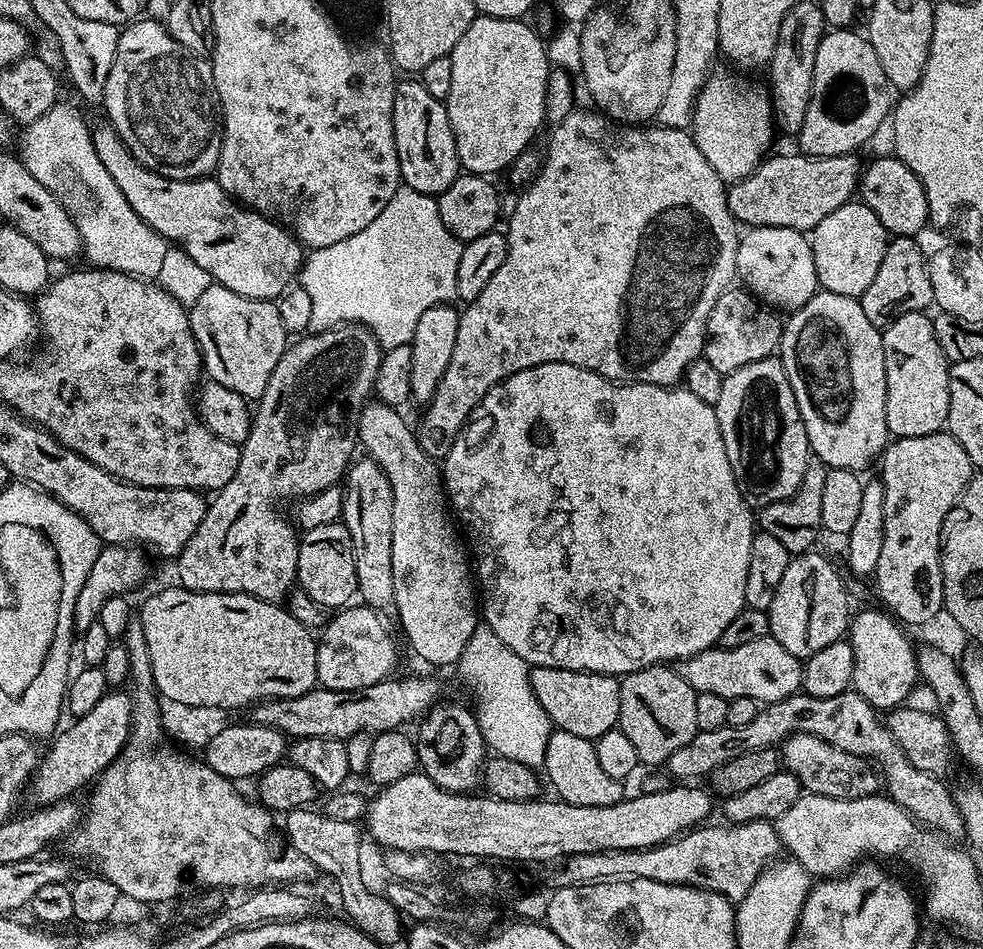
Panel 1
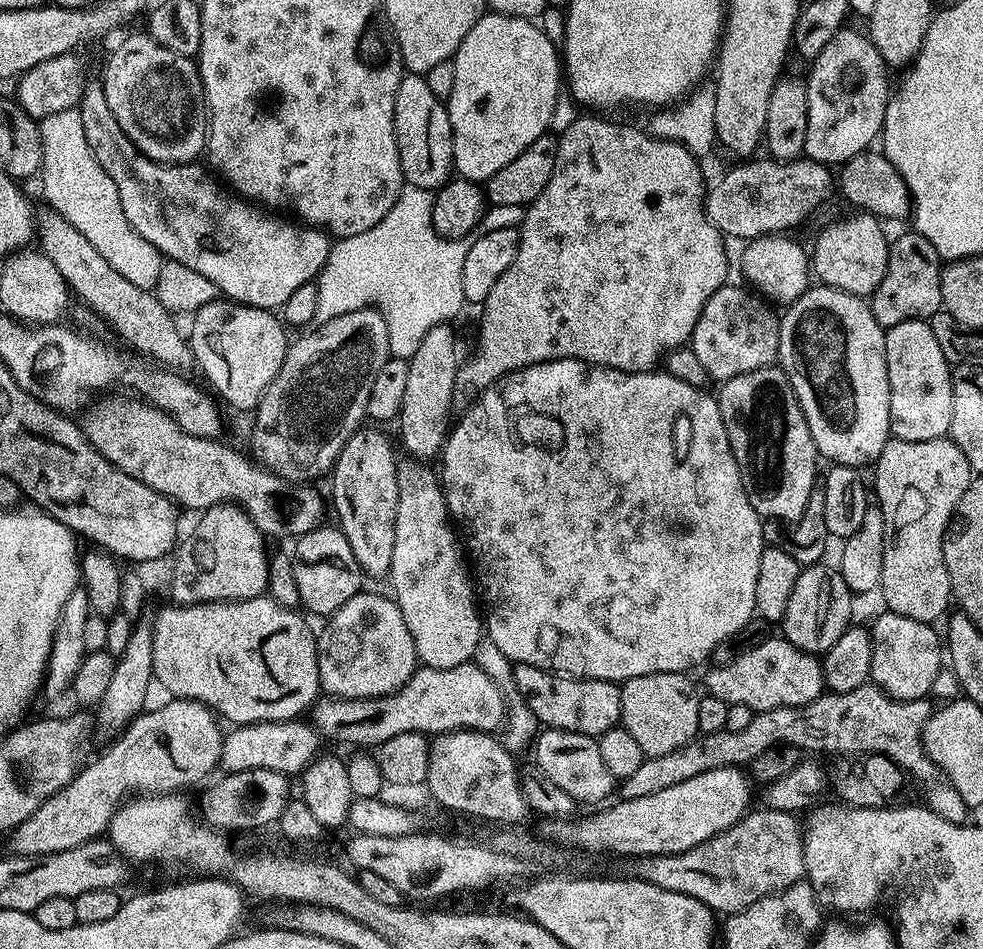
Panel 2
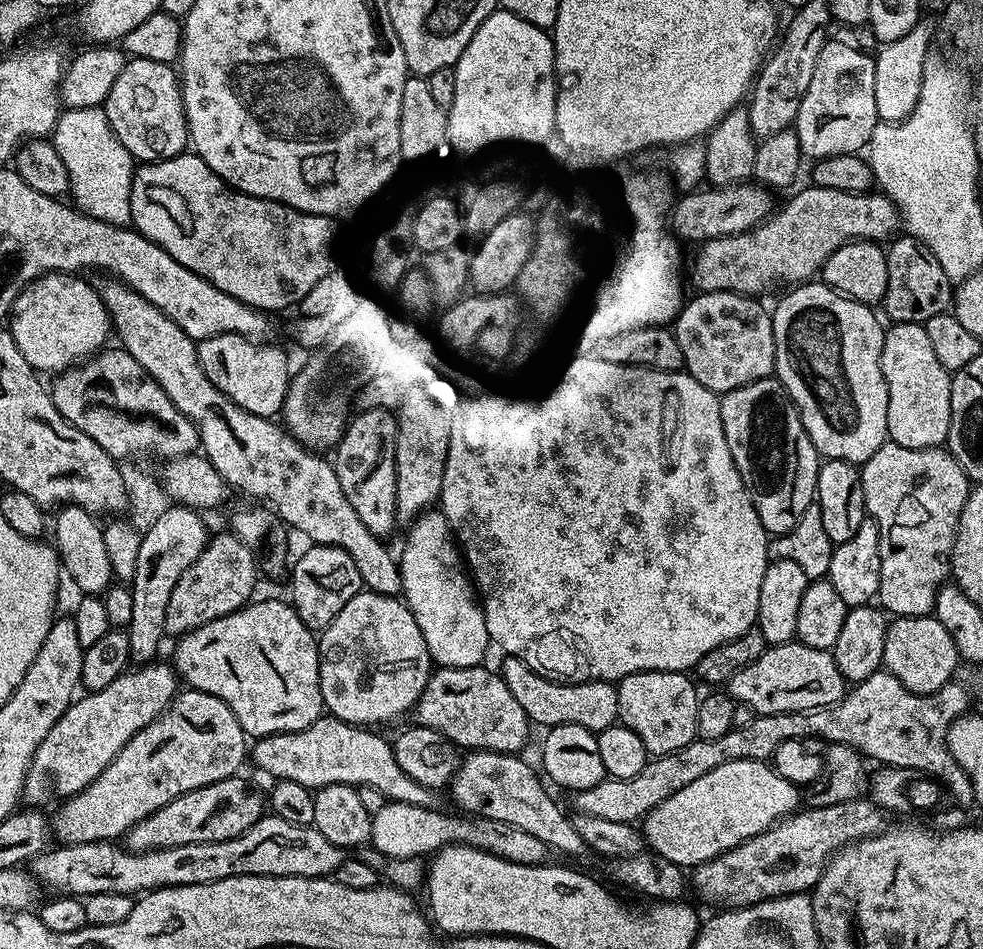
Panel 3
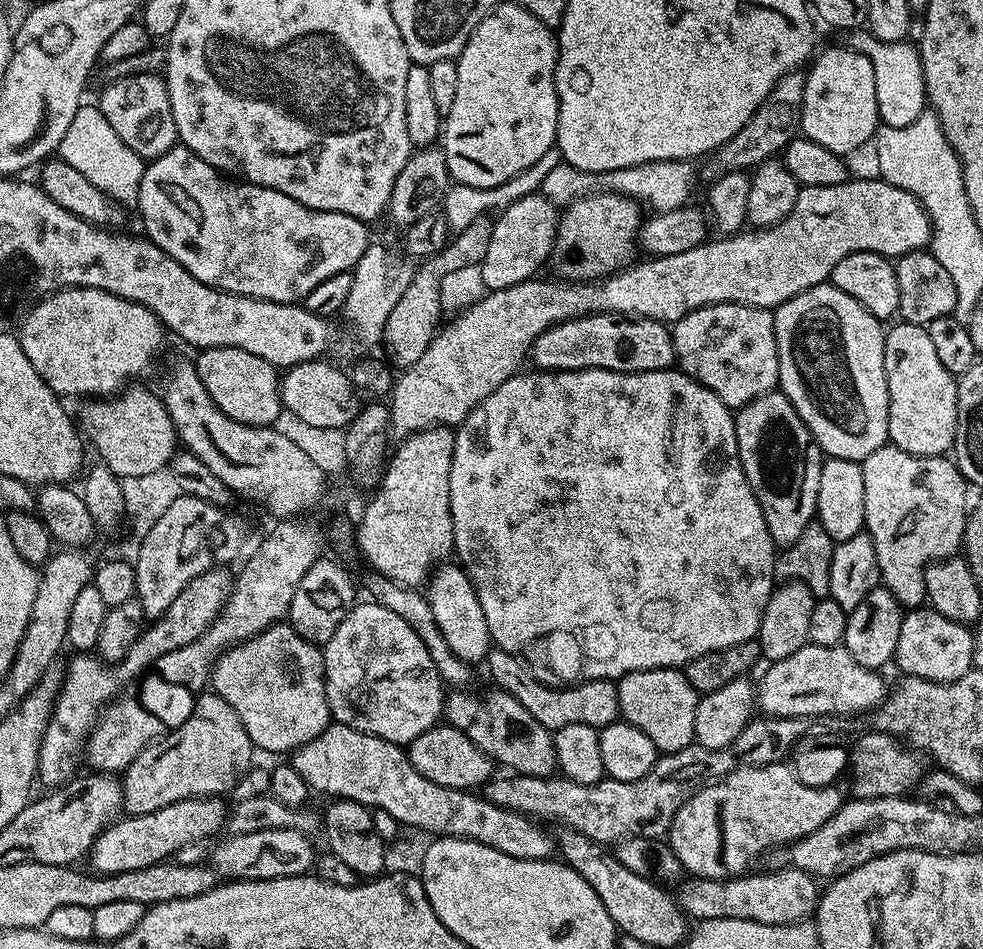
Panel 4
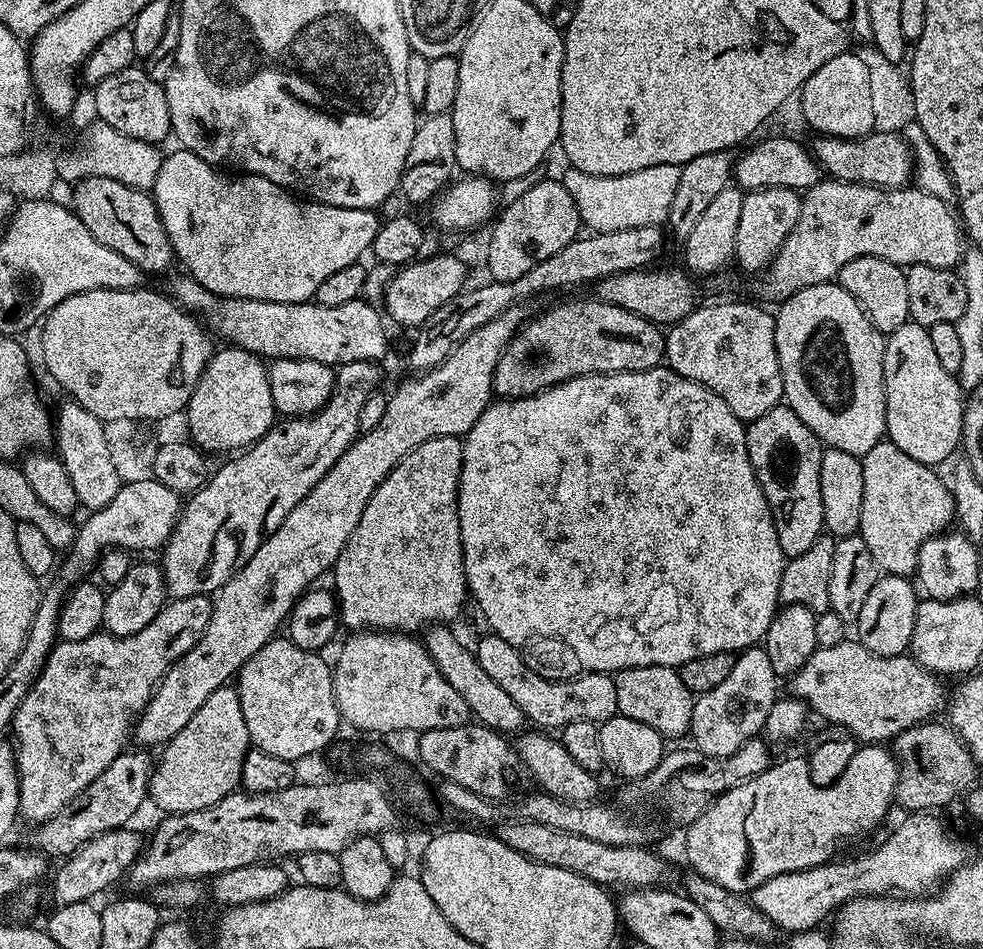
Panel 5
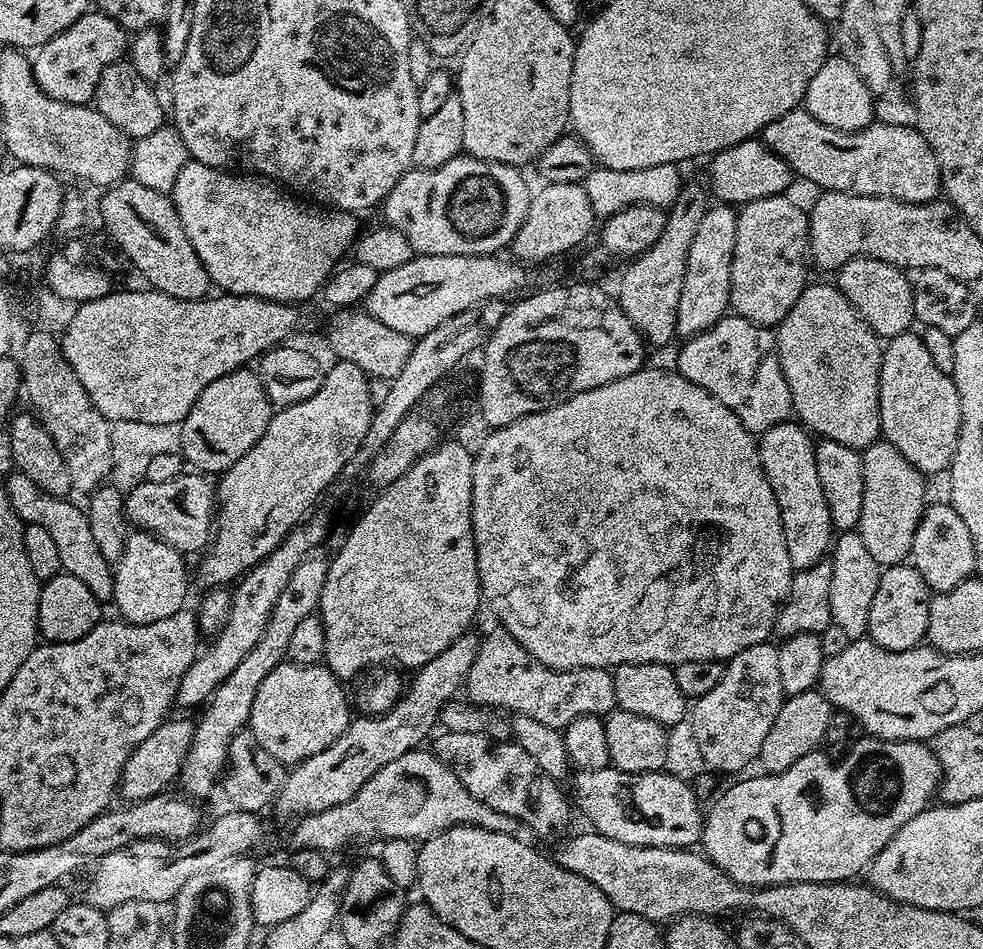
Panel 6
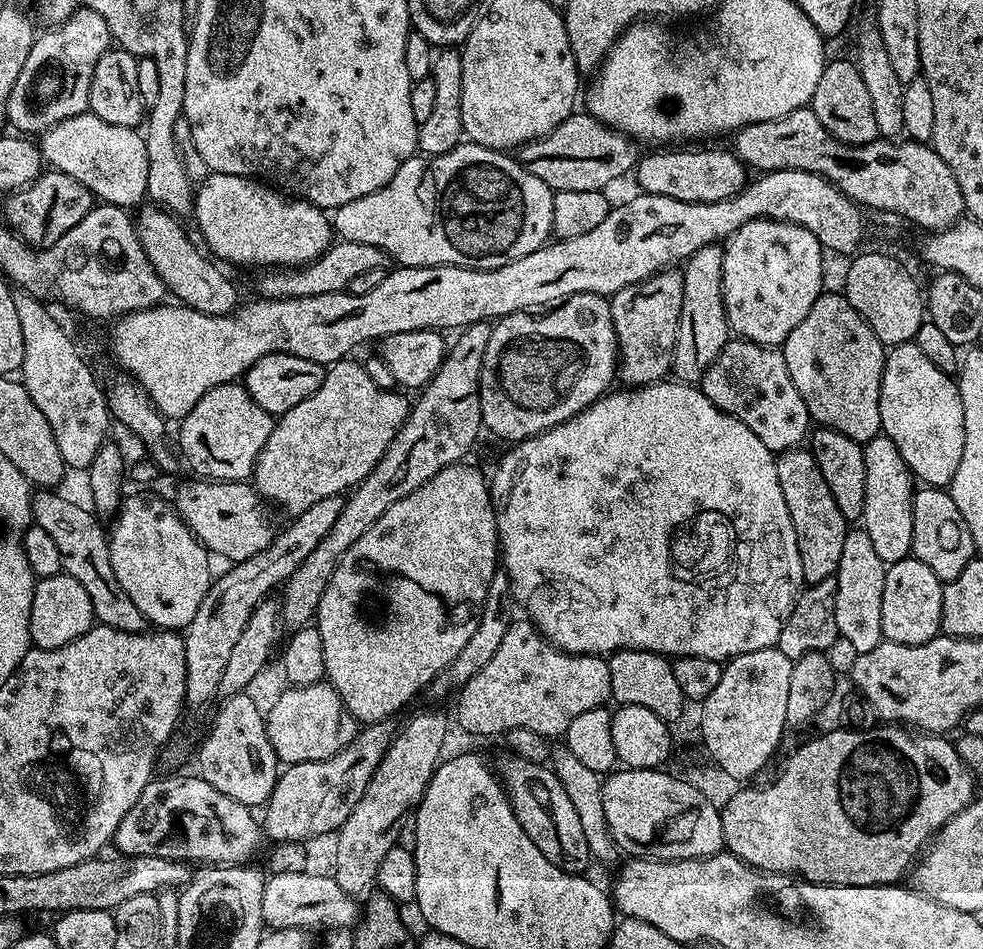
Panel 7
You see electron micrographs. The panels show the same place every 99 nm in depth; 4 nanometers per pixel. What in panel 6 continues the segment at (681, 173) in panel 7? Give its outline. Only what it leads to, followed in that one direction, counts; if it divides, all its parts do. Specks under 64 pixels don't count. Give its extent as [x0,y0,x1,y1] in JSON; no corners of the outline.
[707,138,794,206]

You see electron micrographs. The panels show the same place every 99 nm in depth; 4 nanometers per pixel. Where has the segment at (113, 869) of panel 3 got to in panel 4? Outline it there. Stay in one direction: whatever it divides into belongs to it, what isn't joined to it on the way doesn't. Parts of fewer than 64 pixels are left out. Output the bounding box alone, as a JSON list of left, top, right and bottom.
[210,828,314,880]

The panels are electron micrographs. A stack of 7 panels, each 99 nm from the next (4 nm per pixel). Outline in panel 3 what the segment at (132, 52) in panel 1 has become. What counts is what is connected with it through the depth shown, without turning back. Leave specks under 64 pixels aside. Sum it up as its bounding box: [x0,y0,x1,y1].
[102,58,189,161]

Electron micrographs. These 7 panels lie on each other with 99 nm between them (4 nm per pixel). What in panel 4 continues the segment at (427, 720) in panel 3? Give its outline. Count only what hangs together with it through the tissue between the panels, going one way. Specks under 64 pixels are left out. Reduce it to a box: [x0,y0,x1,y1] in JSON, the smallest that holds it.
[442,690,557,776]

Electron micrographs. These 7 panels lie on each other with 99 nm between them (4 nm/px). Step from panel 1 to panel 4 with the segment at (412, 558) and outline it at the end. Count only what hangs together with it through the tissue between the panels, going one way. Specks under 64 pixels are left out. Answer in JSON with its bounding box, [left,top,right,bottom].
[426,562,493,665]

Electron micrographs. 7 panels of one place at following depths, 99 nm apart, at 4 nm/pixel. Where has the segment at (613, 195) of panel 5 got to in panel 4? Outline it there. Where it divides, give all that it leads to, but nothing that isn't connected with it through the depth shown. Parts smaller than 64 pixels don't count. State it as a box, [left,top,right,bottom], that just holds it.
[539,160,698,213]

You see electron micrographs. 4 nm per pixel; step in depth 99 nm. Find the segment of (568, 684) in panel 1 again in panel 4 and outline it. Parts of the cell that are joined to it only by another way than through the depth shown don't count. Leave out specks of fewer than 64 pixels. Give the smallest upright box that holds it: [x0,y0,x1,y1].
[486,647,620,730]

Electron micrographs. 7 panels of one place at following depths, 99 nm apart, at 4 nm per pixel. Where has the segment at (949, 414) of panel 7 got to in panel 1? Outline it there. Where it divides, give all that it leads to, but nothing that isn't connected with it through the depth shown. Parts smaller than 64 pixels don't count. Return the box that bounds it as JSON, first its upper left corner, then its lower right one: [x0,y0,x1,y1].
[882,312,950,438]

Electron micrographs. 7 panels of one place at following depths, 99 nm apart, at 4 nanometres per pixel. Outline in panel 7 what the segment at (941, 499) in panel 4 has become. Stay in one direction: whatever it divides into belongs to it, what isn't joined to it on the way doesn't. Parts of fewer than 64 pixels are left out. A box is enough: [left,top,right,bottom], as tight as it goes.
[862,436,914,565]

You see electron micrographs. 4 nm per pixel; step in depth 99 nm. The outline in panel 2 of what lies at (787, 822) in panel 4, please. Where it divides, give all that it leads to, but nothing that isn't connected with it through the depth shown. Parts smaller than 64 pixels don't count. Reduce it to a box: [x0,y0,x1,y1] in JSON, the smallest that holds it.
[538,768,754,858]

